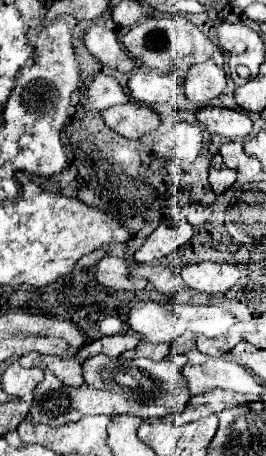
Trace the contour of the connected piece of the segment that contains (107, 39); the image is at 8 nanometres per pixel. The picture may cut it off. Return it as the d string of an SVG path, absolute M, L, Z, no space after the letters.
M97 23L89 25L89 29L85 31L85 47L91 55L95 55L103 65L109 65L111 69L123 73L133 69L133 59L119 45L117 35L103 25Z

